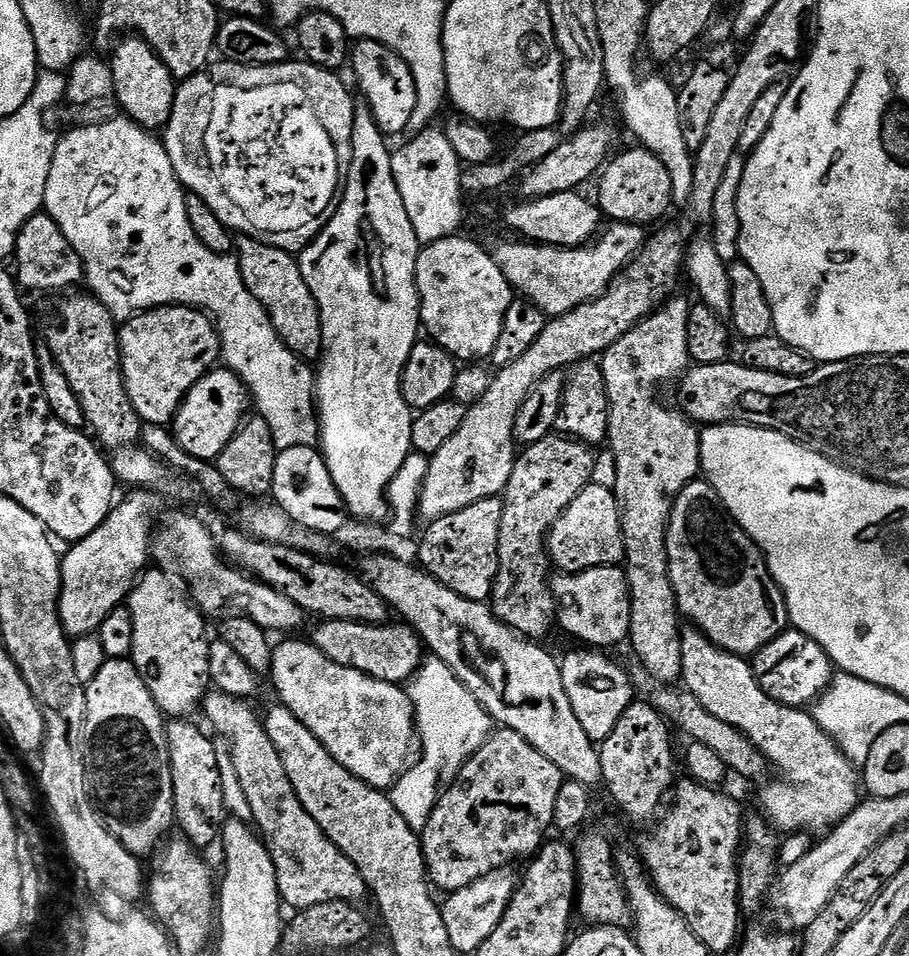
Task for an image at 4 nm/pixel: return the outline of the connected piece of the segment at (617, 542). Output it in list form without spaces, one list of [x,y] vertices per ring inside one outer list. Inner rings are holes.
[[[588,484],[580,491],[578,498],[566,506],[566,510],[552,524],[548,534],[546,551],[551,563],[556,564],[561,573],[585,572],[591,568],[616,566],[624,559],[624,535],[620,503],[613,489],[597,484]]]

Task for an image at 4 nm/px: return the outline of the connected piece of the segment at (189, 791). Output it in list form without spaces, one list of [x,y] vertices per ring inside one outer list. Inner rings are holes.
[[[176,718],[167,725],[170,766],[174,782],[175,823],[185,840],[196,850],[219,841],[230,812],[224,809],[224,784],[220,781],[220,756],[212,740],[188,718]]]

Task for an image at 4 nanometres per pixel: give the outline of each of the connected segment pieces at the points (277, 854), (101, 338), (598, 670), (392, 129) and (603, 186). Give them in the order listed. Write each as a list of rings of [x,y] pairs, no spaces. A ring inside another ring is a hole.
[[[212,690],[202,701],[202,713],[226,739],[232,740],[232,768],[244,795],[243,803],[252,811],[251,823],[258,829],[274,862],[281,901],[293,910],[335,900],[360,902],[366,896],[362,874],[322,834],[322,826],[306,814],[302,802],[298,802],[298,794],[294,794],[294,786],[290,786],[290,778],[286,778],[282,758],[278,758],[274,742],[266,734],[261,713],[256,713],[248,703],[239,696]]]
[[[76,294],[45,299],[48,301],[40,308],[41,318],[48,323],[44,328],[43,341],[56,356],[58,366],[77,395],[87,420],[87,427],[93,428],[91,431],[95,439],[105,449],[133,447],[140,440],[142,421],[134,410],[124,385],[124,371],[120,365],[118,322],[95,295],[72,295]]]
[[[580,650],[584,652],[568,652],[560,660],[562,686],[566,686],[566,698],[570,698],[570,706],[574,706],[574,714],[578,722],[582,722],[582,730],[594,742],[602,742],[618,726],[618,718],[626,714],[628,707],[634,703],[632,696],[632,680],[628,672],[620,664],[611,660],[611,655],[600,650]]]
[[[357,40],[350,52],[350,69],[356,75],[356,84],[360,87],[363,103],[374,114],[374,122],[384,131],[385,137],[393,138],[399,132],[408,132],[410,118],[414,115],[414,106],[418,102],[418,94],[414,90],[414,74],[410,74],[410,66],[394,54],[382,42],[373,40]]]
[[[639,146],[633,149],[633,152],[624,152],[620,157],[617,155],[609,159],[606,167],[599,173],[598,207],[609,221],[649,226],[648,224],[654,223],[667,208],[673,207],[670,174],[666,174],[666,166],[662,166],[662,162],[658,162],[654,154],[645,152]]]

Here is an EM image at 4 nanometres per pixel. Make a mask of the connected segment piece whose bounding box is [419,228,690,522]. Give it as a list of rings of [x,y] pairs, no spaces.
[[[664,228],[647,237],[644,248],[628,264],[628,267],[612,281],[596,300],[586,302],[564,316],[549,319],[538,342],[522,354],[522,358],[510,362],[510,366],[499,369],[490,382],[490,390],[478,398],[478,402],[467,405],[462,426],[429,459],[424,485],[420,491],[419,515],[431,522],[446,514],[466,510],[482,498],[500,496],[510,482],[510,474],[516,465],[518,445],[514,434],[514,422],[522,402],[552,372],[575,366],[581,360],[599,357],[622,334],[647,316],[664,307],[686,268],[686,257],[690,236],[680,228]]]

